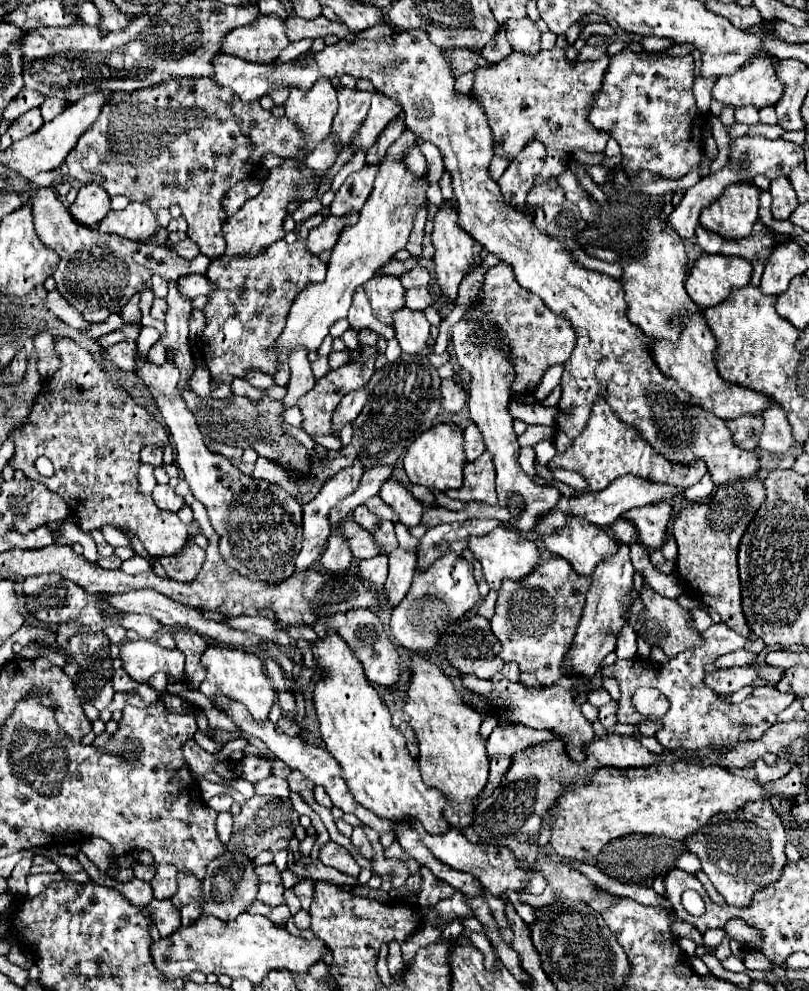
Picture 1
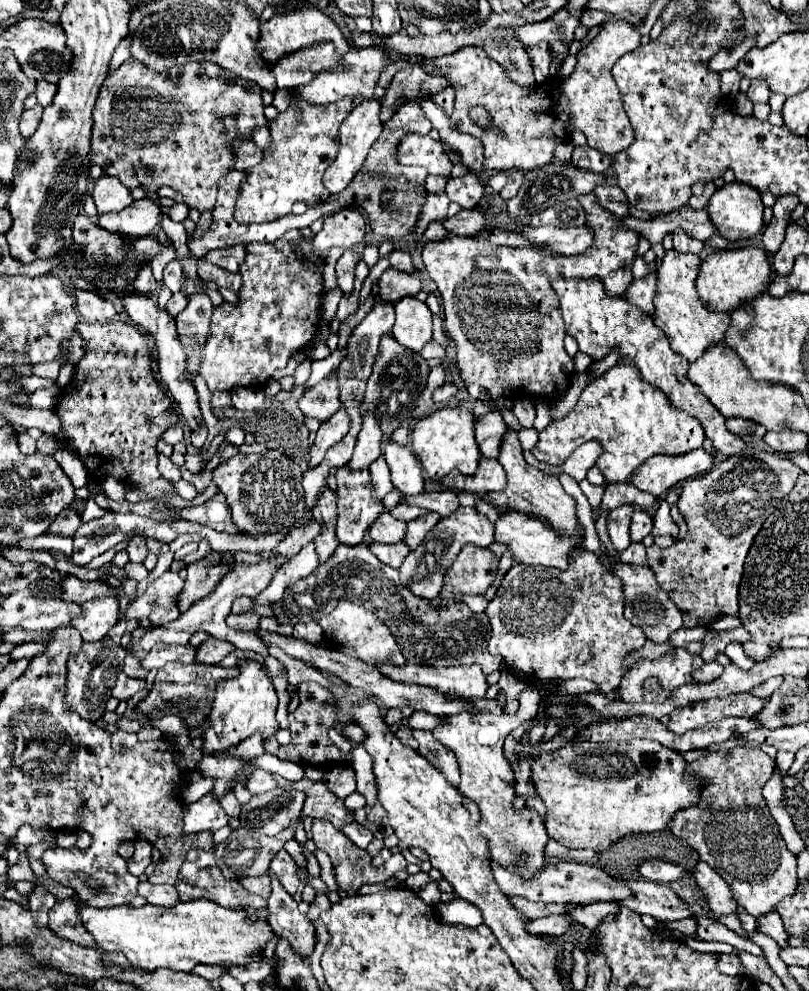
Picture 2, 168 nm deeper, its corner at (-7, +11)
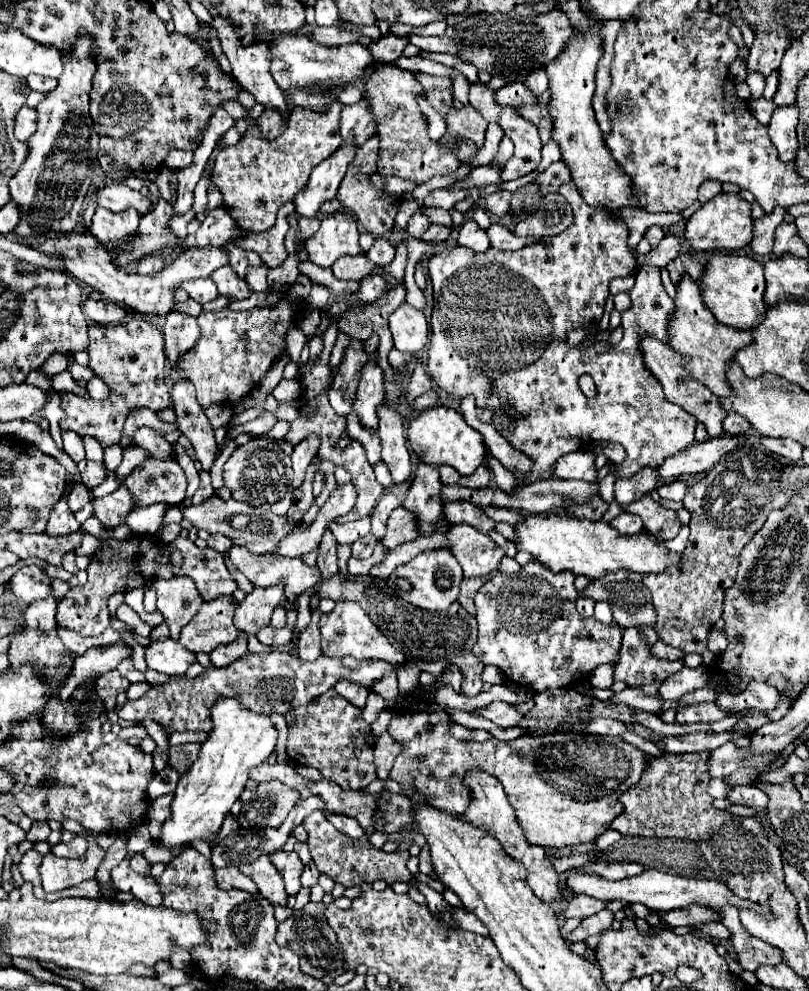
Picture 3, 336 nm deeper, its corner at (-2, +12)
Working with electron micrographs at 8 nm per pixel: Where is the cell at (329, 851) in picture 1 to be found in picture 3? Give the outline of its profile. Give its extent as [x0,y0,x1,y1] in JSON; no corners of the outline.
[302,811,412,887]

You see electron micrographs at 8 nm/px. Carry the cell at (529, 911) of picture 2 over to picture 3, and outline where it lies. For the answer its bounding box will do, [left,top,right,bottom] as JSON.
[564,895,606,917]

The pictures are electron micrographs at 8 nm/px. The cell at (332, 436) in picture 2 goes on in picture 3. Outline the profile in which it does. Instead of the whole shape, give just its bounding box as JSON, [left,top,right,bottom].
[292,435,320,489]

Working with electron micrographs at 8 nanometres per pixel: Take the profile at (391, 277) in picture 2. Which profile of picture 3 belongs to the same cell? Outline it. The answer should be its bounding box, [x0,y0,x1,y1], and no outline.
[356,273,388,303]

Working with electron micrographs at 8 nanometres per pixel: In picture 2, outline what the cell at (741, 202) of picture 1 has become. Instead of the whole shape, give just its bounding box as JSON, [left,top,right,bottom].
[707,182,763,240]

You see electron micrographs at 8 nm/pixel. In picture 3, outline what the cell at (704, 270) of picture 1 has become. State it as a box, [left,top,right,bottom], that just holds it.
[702,253,766,329]

